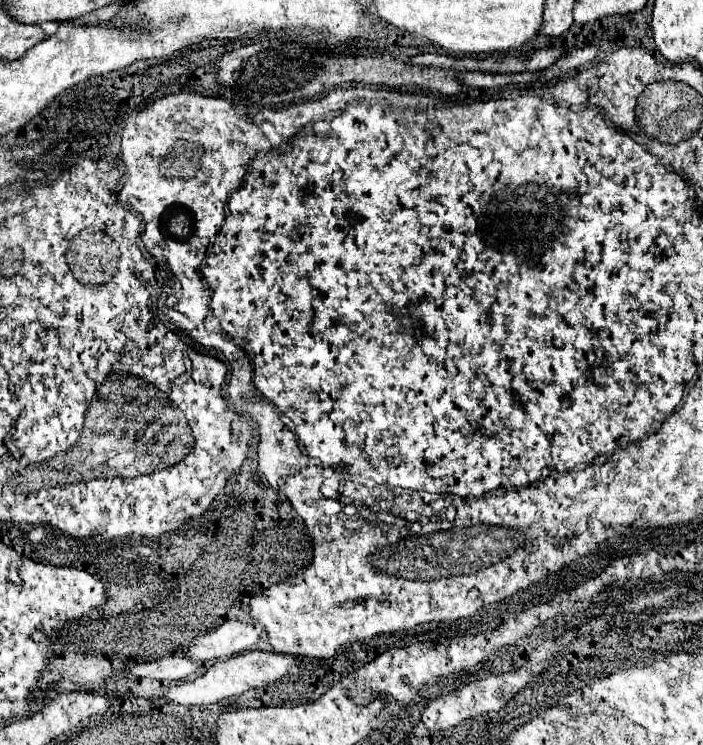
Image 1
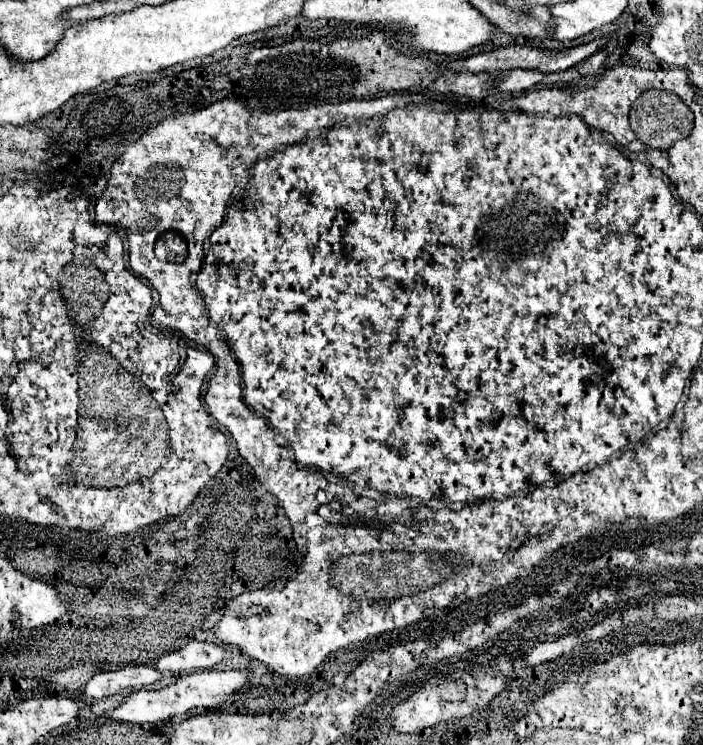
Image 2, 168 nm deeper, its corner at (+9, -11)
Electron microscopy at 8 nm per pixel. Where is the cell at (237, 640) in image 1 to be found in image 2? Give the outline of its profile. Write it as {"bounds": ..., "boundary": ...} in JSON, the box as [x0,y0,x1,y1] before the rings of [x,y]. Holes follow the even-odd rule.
{"bounds":[155,641,231,675],"boundary":[[[193,641],[181,647],[179,651],[159,657],[155,663],[155,669],[185,675],[191,671],[211,669],[229,657],[231,657],[231,651],[227,645],[217,645],[209,641]]]}

